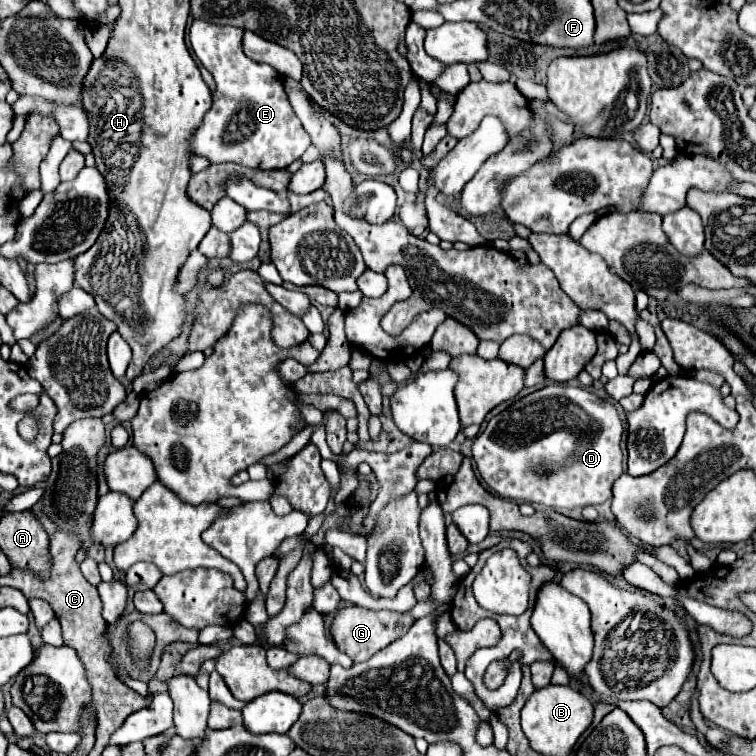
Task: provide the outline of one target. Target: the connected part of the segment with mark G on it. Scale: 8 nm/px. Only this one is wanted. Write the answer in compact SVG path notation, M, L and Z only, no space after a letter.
M346 606L336 612L330 632L332 632L338 648L342 648L342 652L346 650L346 654L354 662L364 662L364 660L372 658L384 646L394 642L398 636L402 636L406 632L406 628L410 628L410 624L412 624L412 618L408 614L390 612L390 610L368 610L368 608L360 608L360 606Z

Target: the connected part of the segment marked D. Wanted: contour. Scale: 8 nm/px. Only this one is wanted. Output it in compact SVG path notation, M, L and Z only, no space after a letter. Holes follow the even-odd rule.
M550 384L520 398L498 416L494 416L488 422L486 430L476 436L472 444L472 454L484 482L502 498L510 498L517 503L544 504L556 510L574 510L596 506L612 498L612 484L622 474L620 436L622 422L610 402L602 402L596 394L584 388ZM540 462L554 466L554 474L548 478L538 478L534 466L538 466Z

